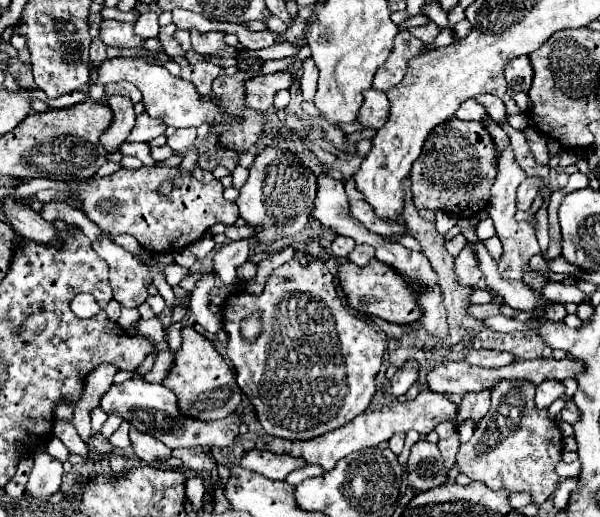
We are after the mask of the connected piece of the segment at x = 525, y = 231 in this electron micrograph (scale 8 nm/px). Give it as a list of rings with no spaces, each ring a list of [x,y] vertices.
[[[506,147],[502,151],[500,159],[498,159],[498,175],[496,175],[496,183],[492,187],[492,197],[490,197],[490,203],[488,203],[490,207],[486,207],[486,211],[490,213],[490,217],[494,221],[496,235],[500,237],[502,247],[504,247],[504,251],[500,255],[500,261],[498,261],[498,267],[500,267],[500,275],[506,277],[506,279],[522,279],[522,271],[528,267],[528,259],[532,255],[540,253],[534,225],[514,219],[514,215],[516,215],[516,189],[524,179],[526,179],[526,173],[516,163],[512,149]]]

